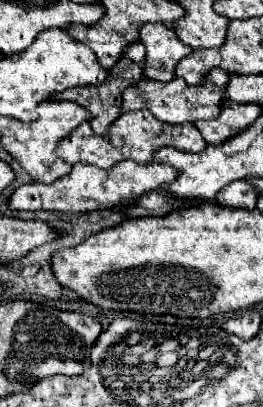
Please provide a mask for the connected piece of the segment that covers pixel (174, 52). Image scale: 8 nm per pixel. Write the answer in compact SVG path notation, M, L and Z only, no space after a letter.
M164 23L142 25L140 41L146 47L144 75L162 83L176 79L174 69L178 61L192 53L192 49L178 39L176 31Z

